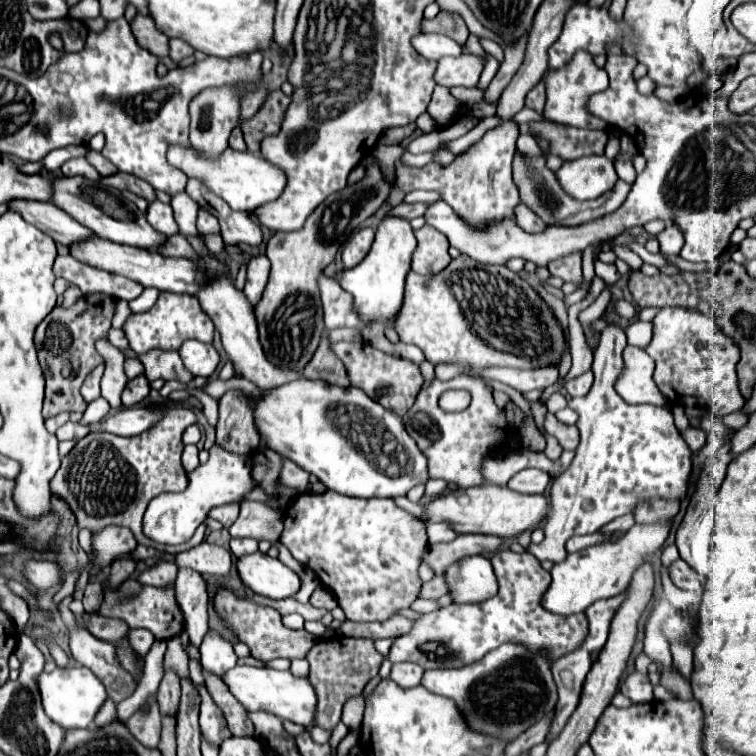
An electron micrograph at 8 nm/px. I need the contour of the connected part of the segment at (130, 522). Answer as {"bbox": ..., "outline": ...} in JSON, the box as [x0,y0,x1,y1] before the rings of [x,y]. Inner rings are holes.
{"bbox":[51,406,205,554],"outline":[[[169,406],[169,416],[161,420],[157,428],[133,438],[119,438],[109,432],[91,432],[63,458],[61,468],[51,480],[51,490],[57,492],[75,512],[79,528],[89,528],[91,532],[103,526],[117,524],[133,532],[137,544],[155,546],[169,554],[179,554],[203,542],[205,526],[199,526],[193,538],[179,546],[161,546],[149,540],[141,530],[141,520],[147,504],[163,494],[187,488],[187,474],[181,466],[183,442],[181,434],[189,424],[197,424],[197,414],[191,408]]]}

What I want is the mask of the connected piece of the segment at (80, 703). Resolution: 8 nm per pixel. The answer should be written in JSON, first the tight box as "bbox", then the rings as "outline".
{"bbox":[39,666,107,728],"outline":[[[85,666],[77,668],[55,668],[51,674],[43,672],[39,676],[39,688],[41,688],[41,698],[43,698],[43,708],[47,716],[61,724],[63,728],[89,728],[101,710],[101,706],[107,700],[107,690],[101,684],[101,680]]]}

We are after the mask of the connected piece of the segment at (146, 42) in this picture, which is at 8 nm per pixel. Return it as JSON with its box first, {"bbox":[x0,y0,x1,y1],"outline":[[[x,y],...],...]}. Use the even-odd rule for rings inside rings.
{"bbox":[131,14,169,58],"outline":[[[137,14],[135,20],[131,22],[131,30],[137,38],[137,42],[149,50],[151,54],[159,56],[159,58],[165,58],[169,56],[169,38],[157,30],[155,22],[151,16],[141,16]]]}

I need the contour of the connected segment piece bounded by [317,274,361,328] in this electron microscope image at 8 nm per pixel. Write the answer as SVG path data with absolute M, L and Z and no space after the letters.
M321 274L317 278L319 290L321 290L321 300L323 300L323 314L325 314L325 328L337 328L337 326L347 326L347 328L359 328L361 322L353 312L349 312L349 304L353 304L353 298L349 292L345 292L335 278L329 278Z

